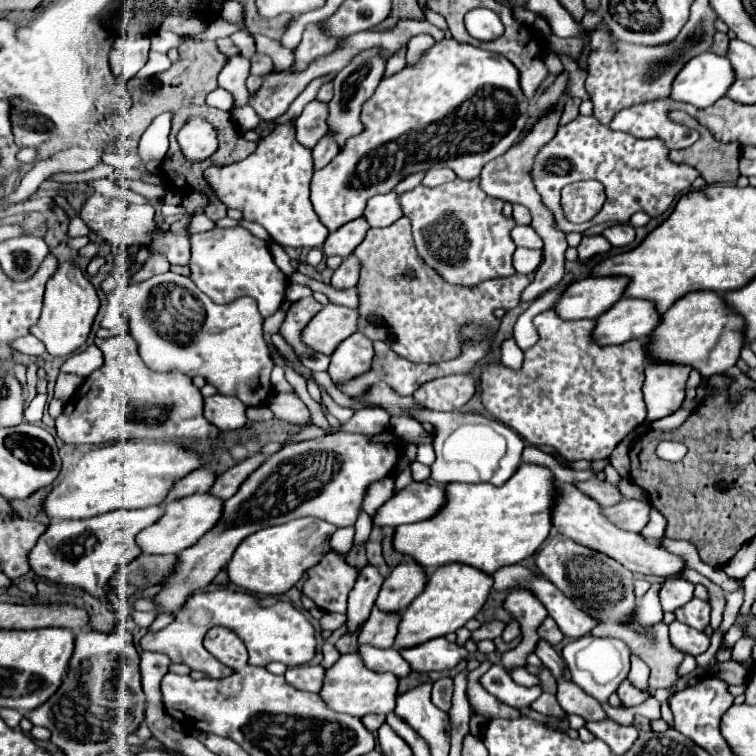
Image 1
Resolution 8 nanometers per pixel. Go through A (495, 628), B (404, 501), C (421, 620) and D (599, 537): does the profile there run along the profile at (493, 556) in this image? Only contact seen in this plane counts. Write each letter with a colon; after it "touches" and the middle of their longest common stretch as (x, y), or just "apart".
A: apart
B: touches (429, 517)
C: touches (463, 564)
D: touches (553, 507)

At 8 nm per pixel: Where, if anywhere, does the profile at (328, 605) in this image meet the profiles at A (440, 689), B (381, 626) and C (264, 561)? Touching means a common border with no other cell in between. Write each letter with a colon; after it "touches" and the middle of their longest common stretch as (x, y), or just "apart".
A: apart
B: apart
C: touches (318, 562)

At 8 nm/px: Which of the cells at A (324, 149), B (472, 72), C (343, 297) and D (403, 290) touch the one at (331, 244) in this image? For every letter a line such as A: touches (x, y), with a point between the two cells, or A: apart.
A: apart
B: touches (345, 223)
C: apart
D: touches (361, 241)

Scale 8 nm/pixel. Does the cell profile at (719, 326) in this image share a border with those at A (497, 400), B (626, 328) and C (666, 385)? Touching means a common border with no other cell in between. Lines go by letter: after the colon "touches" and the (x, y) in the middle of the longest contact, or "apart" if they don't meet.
A: touches (643, 349)
B: touches (654, 328)
C: touches (670, 362)

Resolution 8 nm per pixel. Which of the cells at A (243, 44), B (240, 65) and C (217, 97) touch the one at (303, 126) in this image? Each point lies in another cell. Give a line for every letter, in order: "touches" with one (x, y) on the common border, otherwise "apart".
A: apart
B: apart
C: apart

